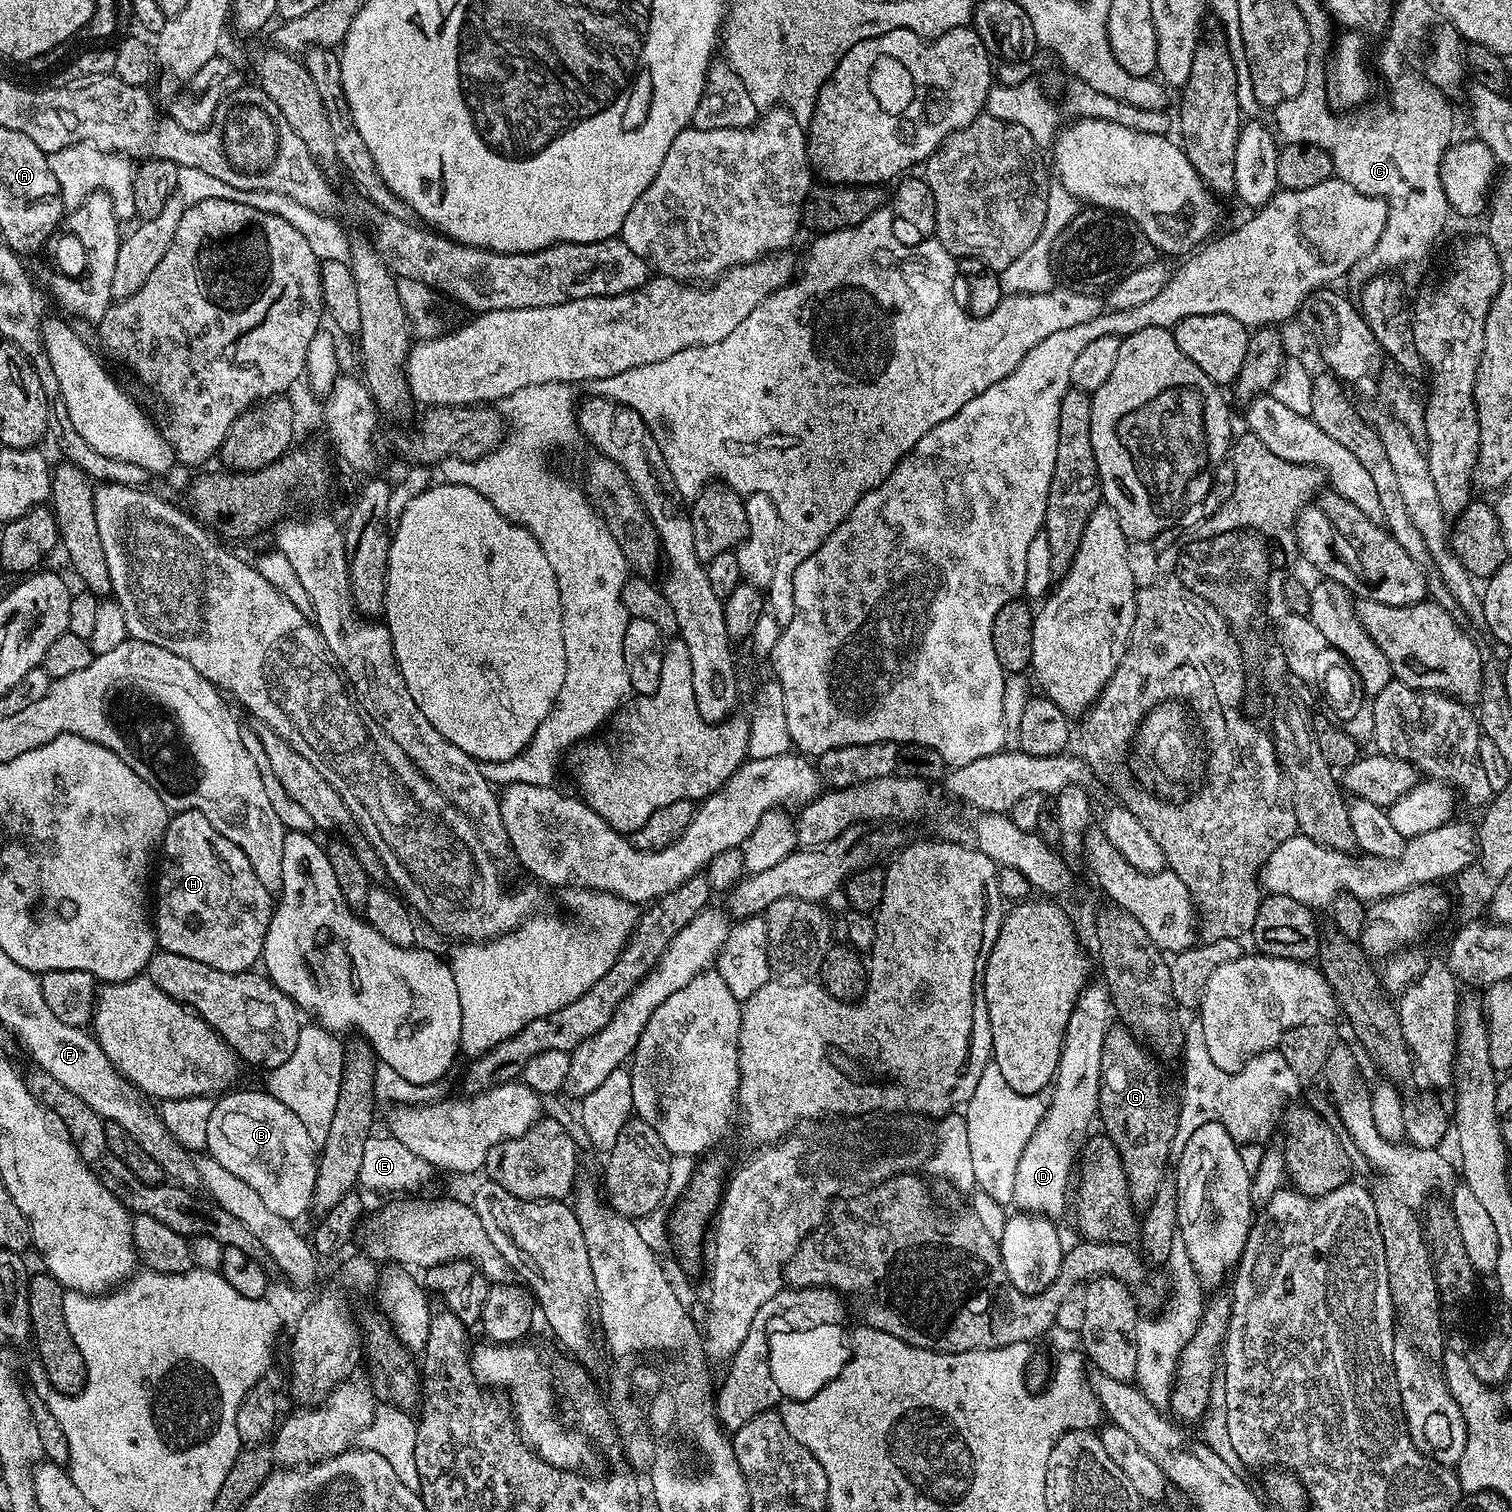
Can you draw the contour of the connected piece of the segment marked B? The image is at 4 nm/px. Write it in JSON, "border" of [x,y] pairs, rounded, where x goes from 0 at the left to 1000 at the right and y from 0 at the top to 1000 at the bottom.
{"border":[[[151,722],[146,724],[141,729],[138,745],[136,745],[136,762],[141,765],[153,776],[163,782],[166,787],[171,790],[177,800],[192,808],[197,808],[198,804],[206,798],[208,790],[210,762],[208,759],[205,750],[202,750],[202,745],[194,737],[194,734],[189,732],[186,728],[180,725],[179,722],[156,722]]]}

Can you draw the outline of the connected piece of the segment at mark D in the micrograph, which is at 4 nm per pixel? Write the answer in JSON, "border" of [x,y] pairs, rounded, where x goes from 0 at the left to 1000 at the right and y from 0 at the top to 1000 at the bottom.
{"border":[[[722,649],[720,650],[720,653],[716,655],[716,657],[712,661],[712,665],[710,668],[708,671],[708,676],[705,679],[705,684],[704,685],[704,694],[701,698],[701,702],[700,702],[700,708],[698,708],[698,714],[697,715],[697,719],[695,720],[696,728],[694,727],[692,728],[690,739],[689,742],[687,742],[687,747],[684,747],[684,750],[681,750],[681,755],[679,755],[679,761],[676,761],[676,767],[673,769],[673,774],[671,776],[671,786],[669,787],[669,796],[670,797],[673,796],[671,798],[675,802],[679,802],[681,803],[685,803],[686,804],[689,804],[691,806],[699,806],[704,802],[704,798],[707,798],[708,796],[708,786],[706,788],[706,774],[710,774],[710,772],[710,766],[709,769],[709,756],[712,754],[712,751],[719,745],[722,741],[724,741],[726,738],[726,733],[728,731],[728,708],[729,708],[729,689],[731,689],[731,684],[733,680],[736,679],[737,677],[737,667],[735,665],[735,658],[733,656],[732,651],[729,649]]]}

